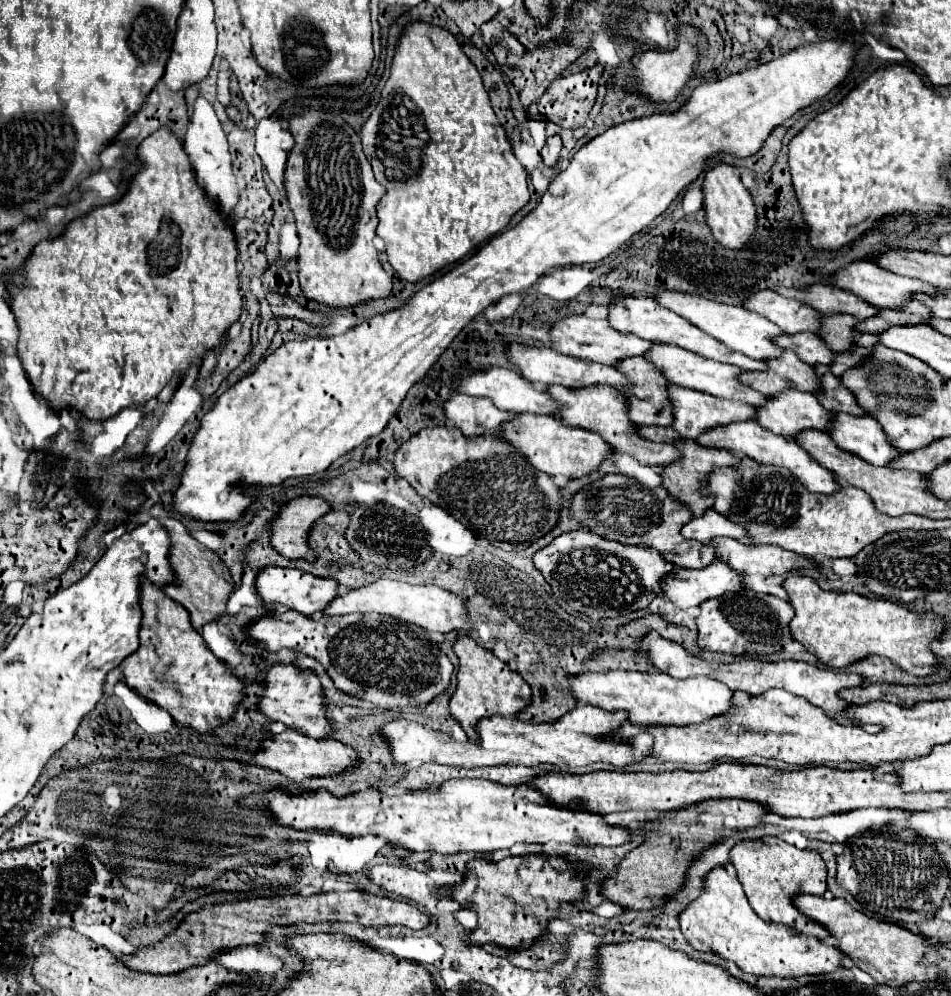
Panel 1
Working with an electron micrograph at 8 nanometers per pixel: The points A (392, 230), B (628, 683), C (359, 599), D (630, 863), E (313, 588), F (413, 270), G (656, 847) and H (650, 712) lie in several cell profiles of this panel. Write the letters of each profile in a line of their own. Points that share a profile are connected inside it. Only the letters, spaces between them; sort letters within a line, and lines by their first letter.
A F
B H
C
D G
E

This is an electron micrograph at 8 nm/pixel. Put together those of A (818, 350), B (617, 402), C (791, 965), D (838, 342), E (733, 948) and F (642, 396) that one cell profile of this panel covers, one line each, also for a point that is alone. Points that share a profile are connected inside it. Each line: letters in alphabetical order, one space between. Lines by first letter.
A
B
C E
D
F

